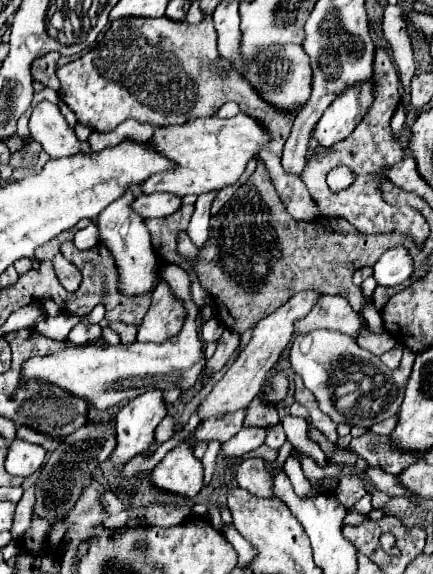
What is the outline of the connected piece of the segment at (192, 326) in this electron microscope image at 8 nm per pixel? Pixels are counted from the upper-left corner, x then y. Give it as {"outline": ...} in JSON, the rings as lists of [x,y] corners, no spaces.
{"outline":[[[167,264],[161,271],[162,278],[169,284],[175,296],[184,302],[186,318],[182,330],[162,344],[118,344],[118,346],[86,346],[66,348],[50,356],[34,356],[24,362],[24,378],[40,378],[56,384],[74,396],[88,400],[98,410],[108,410],[120,402],[134,400],[148,390],[172,390],[180,388],[188,392],[198,380],[206,382],[206,356],[202,340],[198,336],[198,306],[191,299],[191,282],[185,270],[175,264]]]}

